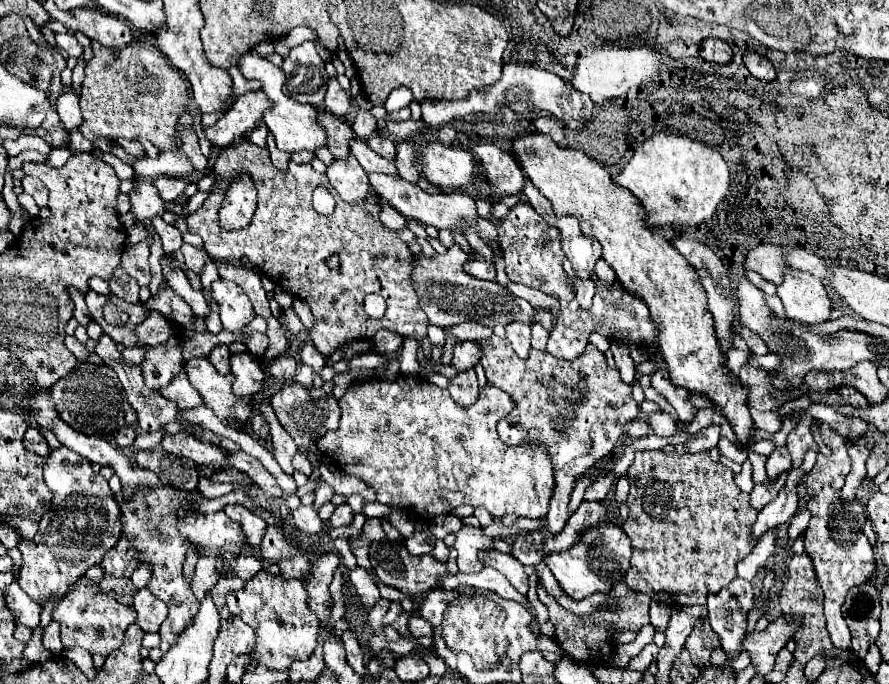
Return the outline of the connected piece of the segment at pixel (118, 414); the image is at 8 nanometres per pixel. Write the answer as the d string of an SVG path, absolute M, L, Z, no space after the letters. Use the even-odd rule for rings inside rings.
M77 363L75 369L71 369L71 373L63 379L59 379L53 387L51 387L51 395L55 399L57 411L61 415L61 419L65 423L69 423L73 429L79 429L81 433L93 433L99 435L99 431L105 433L115 433L117 427L125 427L125 425L135 425L137 423L137 413L133 411L133 407L129 405L123 387L119 385L117 373L103 365L103 367L95 367L89 363ZM87 397L95 397L95 405L93 405L93 415L87 415Z

